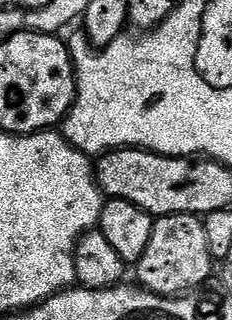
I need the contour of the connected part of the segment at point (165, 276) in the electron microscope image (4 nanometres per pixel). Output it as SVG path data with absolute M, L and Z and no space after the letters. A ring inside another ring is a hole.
M169 214L163 218L155 217L152 228L152 240L148 240L148 248L144 248L144 256L136 263L138 270L137 285L143 290L150 290L153 294L163 294L165 298L186 296L197 286L202 286L210 278L216 266L216 260L208 252L208 239L204 233L202 218L196 214Z

